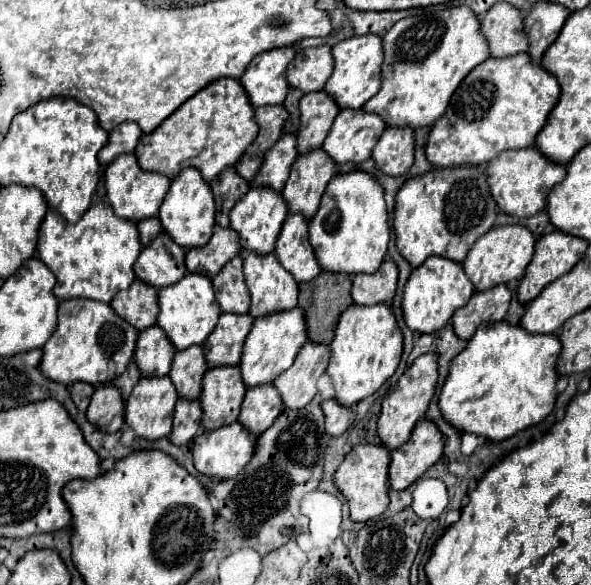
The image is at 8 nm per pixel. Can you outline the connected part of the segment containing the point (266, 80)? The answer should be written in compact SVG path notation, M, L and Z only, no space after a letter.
M281 47L255 55L255 59L247 65L247 71L239 81L253 107L283 103L289 91L285 71L291 59L295 59L295 49Z

